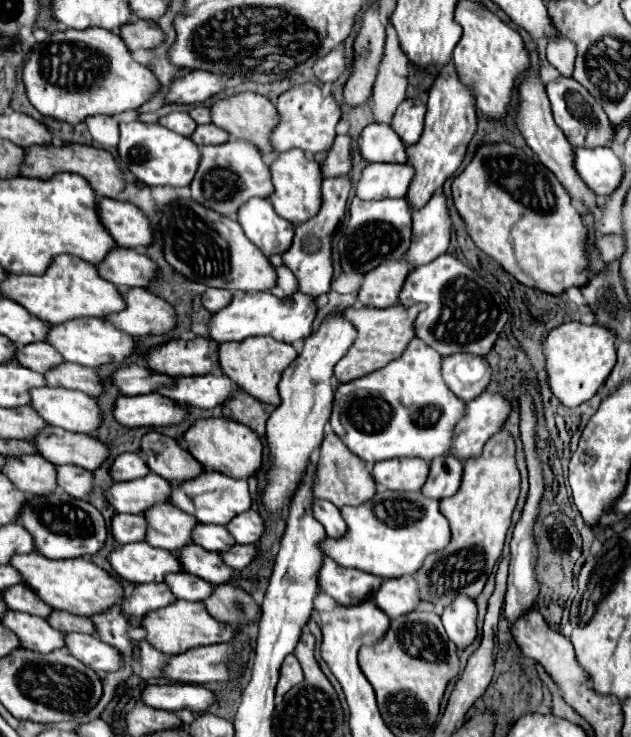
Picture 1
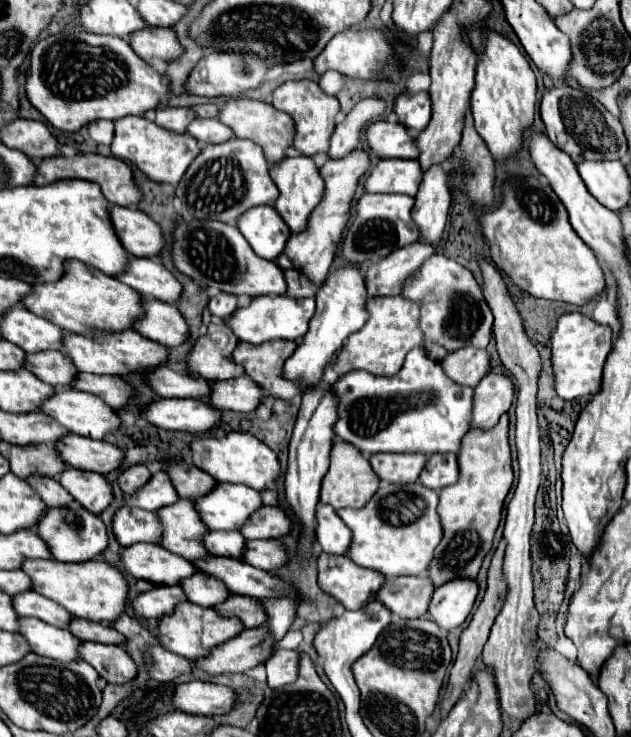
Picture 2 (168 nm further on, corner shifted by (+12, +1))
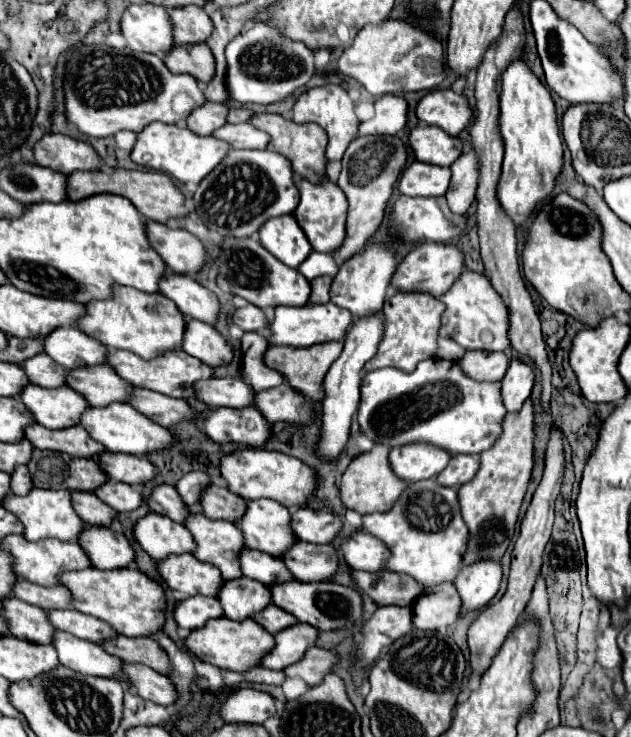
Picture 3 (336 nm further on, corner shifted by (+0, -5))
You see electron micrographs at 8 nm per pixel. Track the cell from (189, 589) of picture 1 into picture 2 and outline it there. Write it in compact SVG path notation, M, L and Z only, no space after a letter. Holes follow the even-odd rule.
M196 572L190 578L184 578L178 586L184 590L188 602L200 604L204 608L212 608L216 602L224 602L224 598L230 594L224 584L204 572Z

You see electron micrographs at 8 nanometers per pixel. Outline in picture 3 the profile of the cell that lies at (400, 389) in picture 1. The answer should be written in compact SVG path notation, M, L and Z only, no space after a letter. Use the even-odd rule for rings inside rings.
M430 358L420 362L410 374L400 372L398 368L380 368L368 372L362 380L362 398L358 408L360 430L374 442L388 444L388 448L410 442L430 442L450 454L480 454L492 448L500 438L504 416L506 406L502 402L500 382L478 382L466 376L458 362Z

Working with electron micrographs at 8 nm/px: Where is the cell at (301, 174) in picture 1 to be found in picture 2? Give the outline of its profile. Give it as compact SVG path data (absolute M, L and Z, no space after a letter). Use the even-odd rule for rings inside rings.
M286 156L280 162L270 166L270 178L274 180L274 184L280 190L280 196L272 204L274 210L282 216L282 220L290 226L292 232L304 230L310 212L322 200L322 192L324 192L324 180L322 180L318 168L314 166L314 160L308 156Z

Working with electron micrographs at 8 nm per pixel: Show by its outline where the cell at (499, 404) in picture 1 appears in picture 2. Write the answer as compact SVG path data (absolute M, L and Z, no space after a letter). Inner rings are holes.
M490 372L474 388L474 406L470 430L488 430L492 428L504 412L510 410L514 400L512 380L504 374Z

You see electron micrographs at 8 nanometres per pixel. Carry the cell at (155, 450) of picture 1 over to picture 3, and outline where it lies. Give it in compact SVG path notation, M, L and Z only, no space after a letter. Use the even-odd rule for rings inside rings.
M210 484L204 492L202 492L202 508L204 514L210 516L212 520L228 520L228 522L238 522L244 516L246 510L246 502L236 496L230 490L224 490L220 486Z

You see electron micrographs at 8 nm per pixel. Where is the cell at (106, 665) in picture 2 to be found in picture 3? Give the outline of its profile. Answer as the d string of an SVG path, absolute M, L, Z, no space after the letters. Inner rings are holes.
M124 664L124 676L130 688L160 706L170 706L178 700L178 692L168 676L144 668L142 664Z

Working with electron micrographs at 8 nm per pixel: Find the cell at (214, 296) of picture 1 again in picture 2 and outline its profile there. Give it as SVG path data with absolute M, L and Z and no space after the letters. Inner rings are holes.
M226 292L212 296L208 302L208 310L210 310L210 314L224 320L224 318L228 318L228 314L232 314L232 310L236 310L236 296L226 294Z

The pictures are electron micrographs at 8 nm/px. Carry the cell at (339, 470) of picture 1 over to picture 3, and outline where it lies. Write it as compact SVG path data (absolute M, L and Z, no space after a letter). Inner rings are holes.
M376 444L370 452L364 452L356 456L348 468L342 474L342 484L340 484L340 496L346 508L352 508L360 514L372 514L372 512L384 512L394 506L398 496L406 490L406 480L400 480L390 466L388 460L390 448L384 444Z

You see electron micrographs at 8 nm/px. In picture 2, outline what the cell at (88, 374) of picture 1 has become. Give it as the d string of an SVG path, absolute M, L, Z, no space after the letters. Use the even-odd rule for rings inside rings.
M78 372L70 388L90 392L102 398L114 410L120 410L126 404L126 400L132 396L132 388L120 376L100 376L100 374Z

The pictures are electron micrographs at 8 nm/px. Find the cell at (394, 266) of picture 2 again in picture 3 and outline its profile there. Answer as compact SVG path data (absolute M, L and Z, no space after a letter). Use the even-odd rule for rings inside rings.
M422 242L418 248L414 248L396 268L392 276L392 288L396 292L428 292L436 298L440 298L452 282L462 274L464 270L464 254L456 244L436 244L436 242Z

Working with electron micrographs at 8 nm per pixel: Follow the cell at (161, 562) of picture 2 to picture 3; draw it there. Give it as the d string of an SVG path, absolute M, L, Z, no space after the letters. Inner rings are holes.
M192 554L168 556L158 562L158 570L162 580L178 592L186 592L188 596L216 596L224 578L220 570L208 562L196 560Z

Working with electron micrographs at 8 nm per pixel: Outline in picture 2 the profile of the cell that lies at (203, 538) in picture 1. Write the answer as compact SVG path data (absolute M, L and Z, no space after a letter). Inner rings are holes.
M208 530L204 534L204 546L212 556L228 556L228 558L240 558L240 546L244 546L244 538L238 530Z

